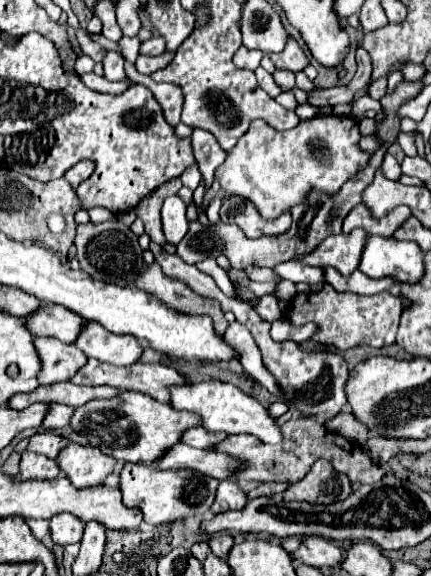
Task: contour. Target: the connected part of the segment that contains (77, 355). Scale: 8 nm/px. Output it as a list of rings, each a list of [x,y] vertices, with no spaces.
[[[36,337],[34,345],[42,359],[42,371],[38,373],[40,385],[68,381],[88,361],[88,357],[76,345],[64,345],[54,337]]]

